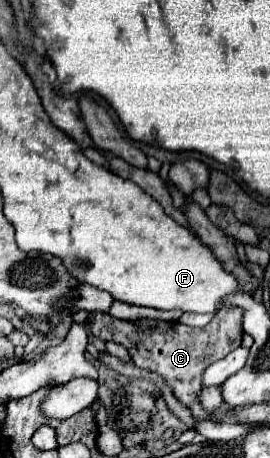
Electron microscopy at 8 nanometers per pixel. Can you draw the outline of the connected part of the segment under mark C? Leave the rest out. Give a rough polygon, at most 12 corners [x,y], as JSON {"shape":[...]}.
{"shape":[[242,308],[204,328],[126,322],[94,312],[88,328],[160,374],[196,420],[202,372],[240,346]]}

